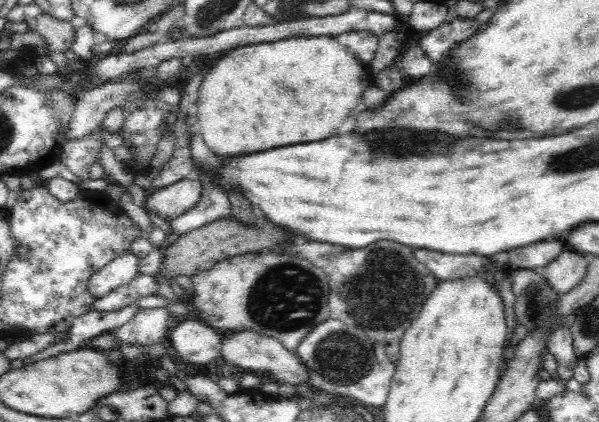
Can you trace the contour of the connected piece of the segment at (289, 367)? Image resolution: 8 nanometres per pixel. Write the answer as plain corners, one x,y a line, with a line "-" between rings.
240,330
226,336
220,341
219,356
226,362
236,365
244,372
265,372
273,376
276,383
288,383
295,386
302,381
307,381
307,370
303,367
302,361
294,355
294,352
289,351
280,341
263,336
258,332
249,330

